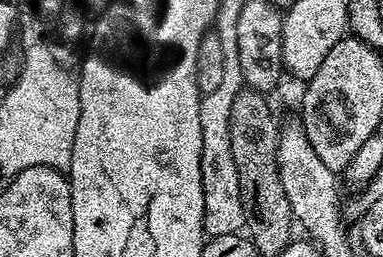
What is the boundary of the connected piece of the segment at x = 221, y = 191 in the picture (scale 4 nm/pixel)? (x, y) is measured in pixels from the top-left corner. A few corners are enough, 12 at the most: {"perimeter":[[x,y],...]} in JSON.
{"perimeter":[[236,52],[200,99],[209,238],[246,225],[230,151],[230,107],[245,88]]}

